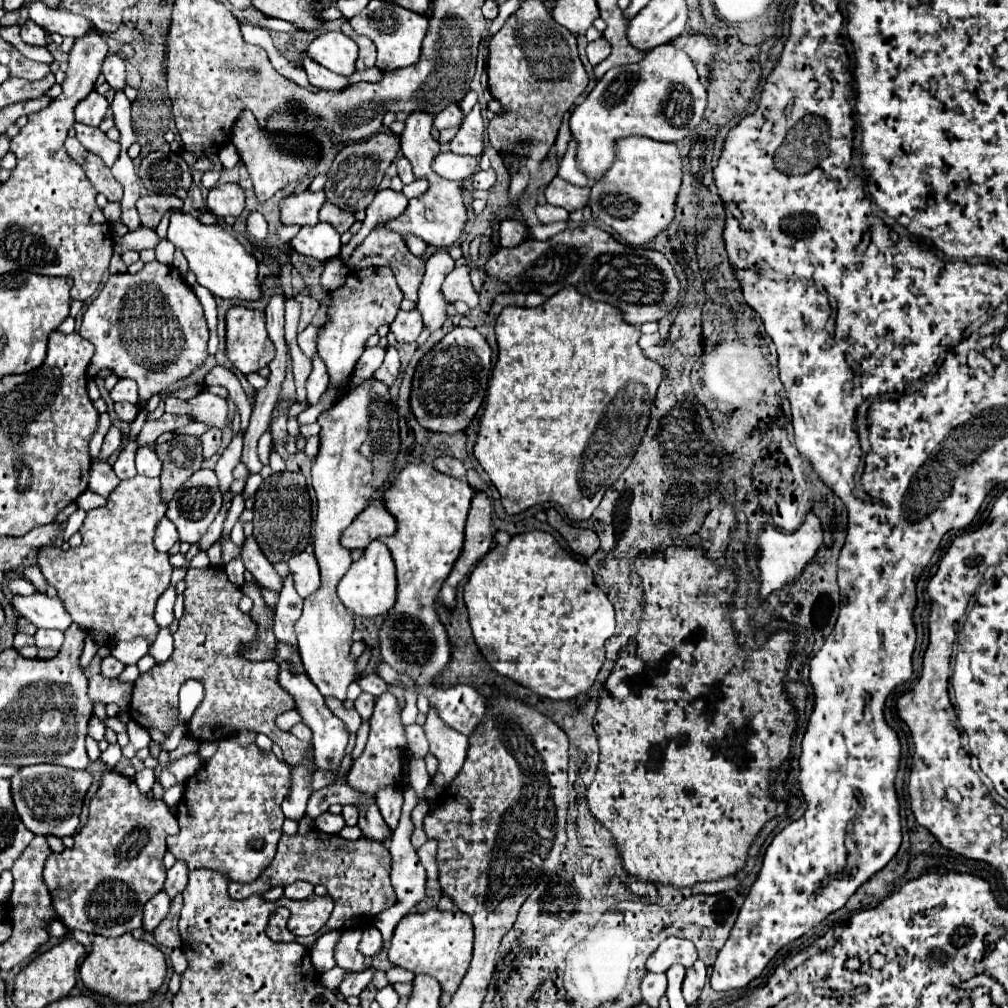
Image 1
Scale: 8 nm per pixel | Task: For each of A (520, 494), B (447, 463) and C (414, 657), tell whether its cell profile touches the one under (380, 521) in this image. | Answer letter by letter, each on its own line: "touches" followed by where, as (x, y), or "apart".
A: apart
B: apart
C: touches (392, 517)

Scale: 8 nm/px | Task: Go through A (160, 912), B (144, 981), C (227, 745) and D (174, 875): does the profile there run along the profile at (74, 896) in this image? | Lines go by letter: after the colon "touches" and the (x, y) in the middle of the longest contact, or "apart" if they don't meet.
A: touches (145, 904)
B: touches (114, 936)
C: touches (173, 835)
D: touches (164, 879)

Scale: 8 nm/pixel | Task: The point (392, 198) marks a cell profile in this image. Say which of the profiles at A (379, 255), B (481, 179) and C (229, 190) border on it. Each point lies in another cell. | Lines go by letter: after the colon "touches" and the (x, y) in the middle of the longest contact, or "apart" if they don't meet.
A: touches (357, 246)
B: apart
C: apart

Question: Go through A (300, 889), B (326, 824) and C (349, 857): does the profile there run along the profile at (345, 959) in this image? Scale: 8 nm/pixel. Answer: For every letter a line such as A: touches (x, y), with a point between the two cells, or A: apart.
A: apart
B: apart
C: touches (352, 928)

